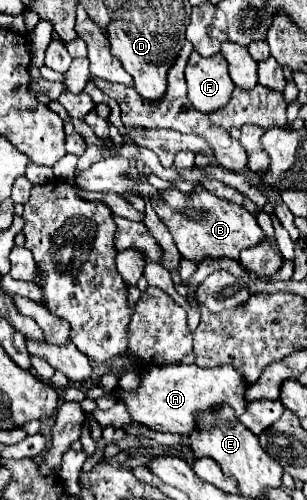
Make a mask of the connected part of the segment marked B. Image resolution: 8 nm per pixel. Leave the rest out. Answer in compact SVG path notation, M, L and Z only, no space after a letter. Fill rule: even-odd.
M198 186L190 196L186 196L178 188L160 192L160 200L150 200L150 204L156 210L158 218L162 220L162 224L170 230L180 254L192 262L202 262L206 258L224 258L224 256L238 258L240 250L252 248L260 244L260 240L264 238L264 232L258 226L256 218L244 206L238 206L228 200L220 200L210 192L206 192L202 186ZM189 208L201 211L203 218L194 220L185 216L183 212Z

